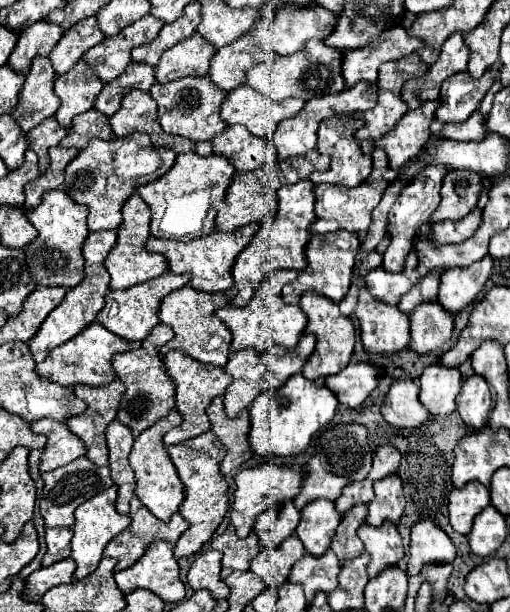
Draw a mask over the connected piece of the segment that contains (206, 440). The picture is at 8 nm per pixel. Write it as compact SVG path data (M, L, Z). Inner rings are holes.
M209 430L201 436L187 440L187 442L173 444L167 450L169 450L169 456L171 456L177 472L179 472L181 482L185 484L185 500L179 506L179 512L189 522L189 528L183 532L183 536L175 544L175 556L183 558L183 556L189 556L189 554L195 554L201 550L201 546L213 536L215 528L221 524L221 520L229 508L227 482L223 480L223 474L219 472L219 464L225 456L225 446Z

